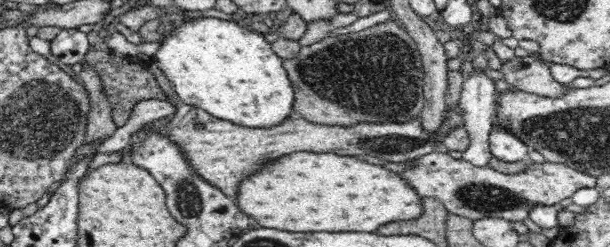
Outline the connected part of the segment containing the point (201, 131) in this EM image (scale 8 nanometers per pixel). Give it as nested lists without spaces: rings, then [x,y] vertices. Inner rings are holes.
[[[143,55],[138,60],[144,63],[156,76],[157,84],[165,93],[165,102],[175,106],[175,113],[166,120],[161,134],[169,136],[173,144],[179,144],[194,171],[205,181],[219,187],[225,195],[235,195],[239,191],[239,181],[243,181],[243,169],[245,175],[253,173],[265,159],[277,159],[293,152],[311,151],[315,153],[337,153],[337,155],[372,155],[385,161],[395,163],[415,160],[431,153],[432,151],[444,151],[445,137],[457,129],[464,127],[462,109],[445,107],[445,119],[437,132],[425,132],[422,128],[420,115],[409,121],[397,121],[397,123],[373,123],[361,121],[355,125],[323,125],[307,121],[305,118],[292,115],[291,117],[273,125],[273,127],[247,127],[237,125],[230,121],[219,119],[193,105],[184,104],[176,95],[171,82],[161,74],[157,64],[151,62],[150,56]]]

